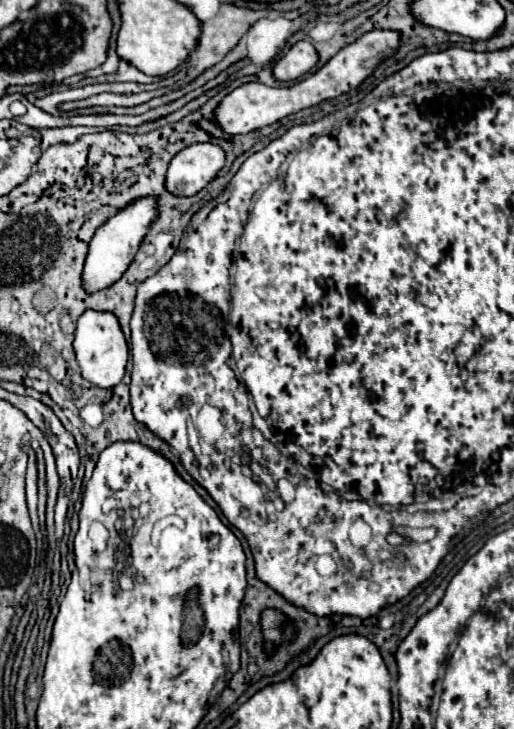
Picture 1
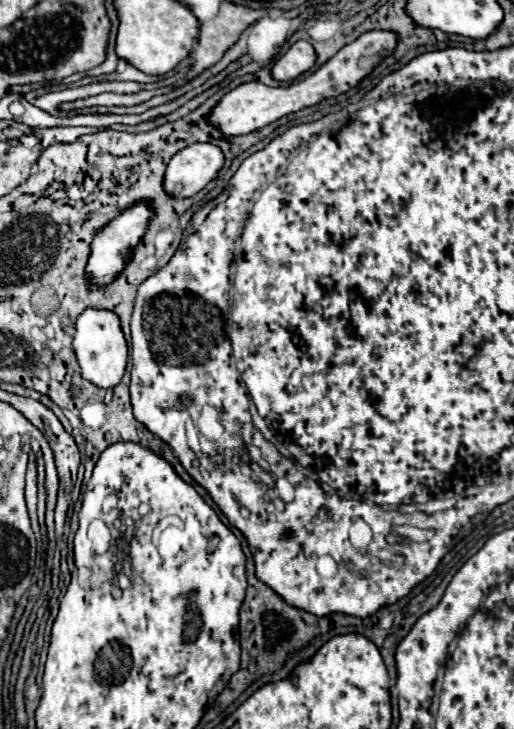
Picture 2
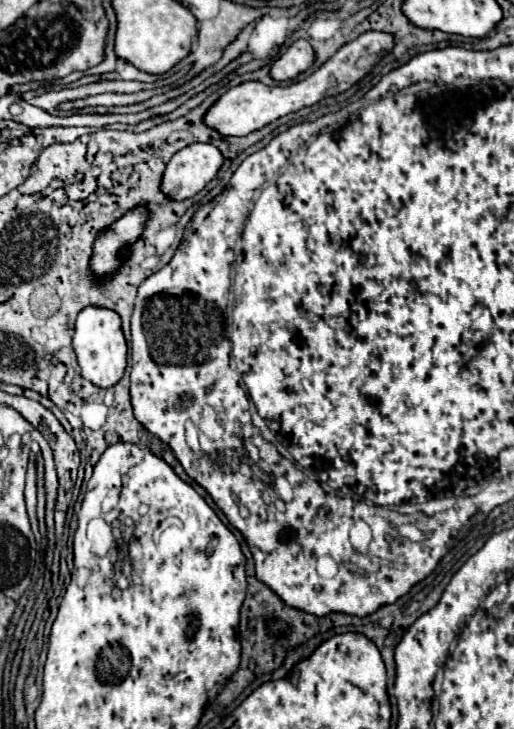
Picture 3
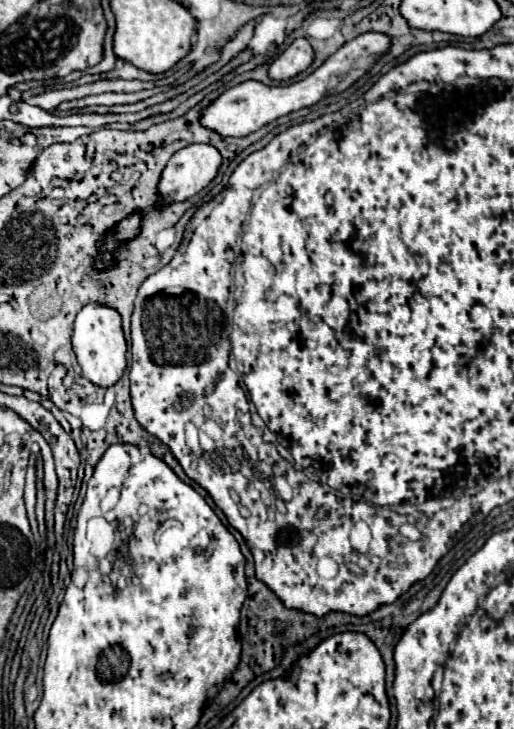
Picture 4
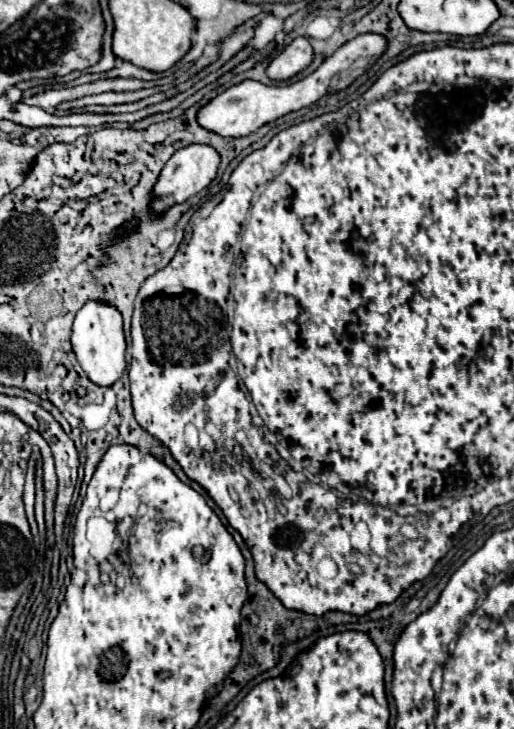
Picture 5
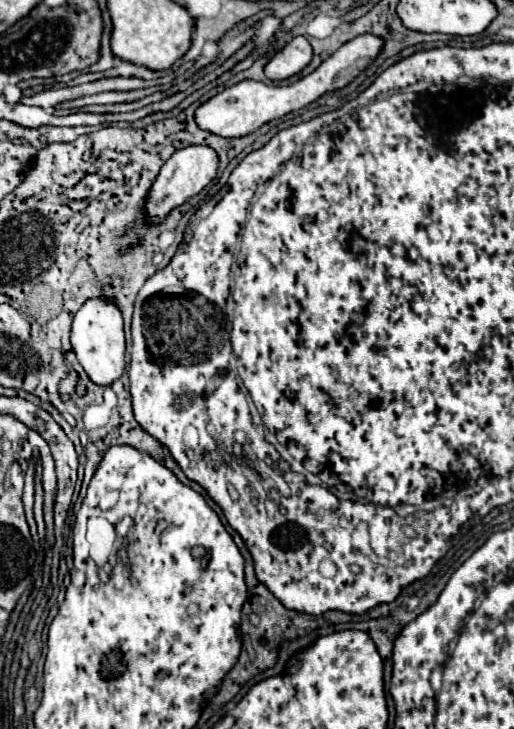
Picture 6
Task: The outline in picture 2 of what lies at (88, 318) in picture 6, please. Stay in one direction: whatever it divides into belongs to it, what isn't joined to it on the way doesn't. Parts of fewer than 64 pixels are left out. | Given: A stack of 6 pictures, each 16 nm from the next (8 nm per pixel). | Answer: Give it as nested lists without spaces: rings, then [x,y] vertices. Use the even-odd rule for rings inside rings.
[[[86,308],[76,320],[74,332],[74,352],[78,356],[78,364],[82,368],[82,376],[100,388],[112,388],[120,382],[126,368],[128,346],[120,328],[120,318],[112,310]]]

